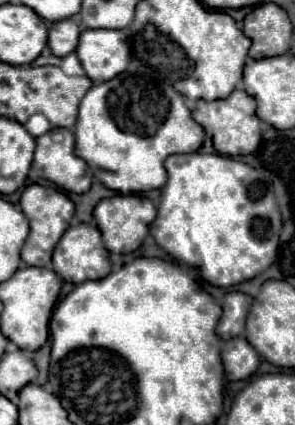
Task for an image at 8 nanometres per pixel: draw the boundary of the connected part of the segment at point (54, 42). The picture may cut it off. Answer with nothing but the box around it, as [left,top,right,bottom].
[48,20,80,58]

